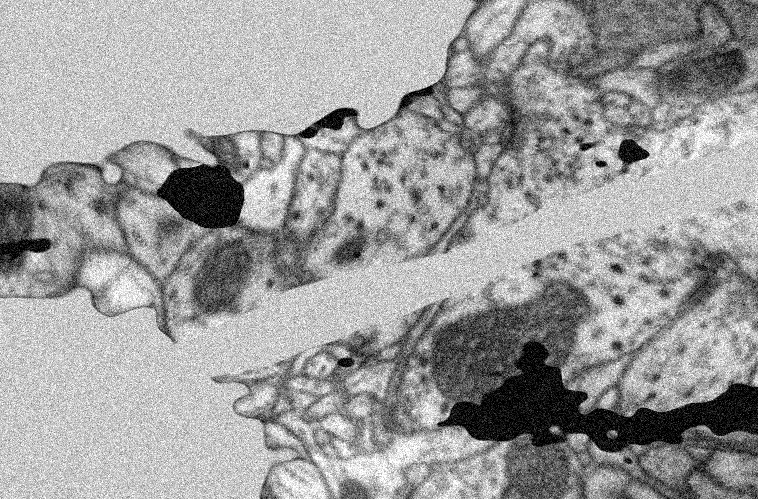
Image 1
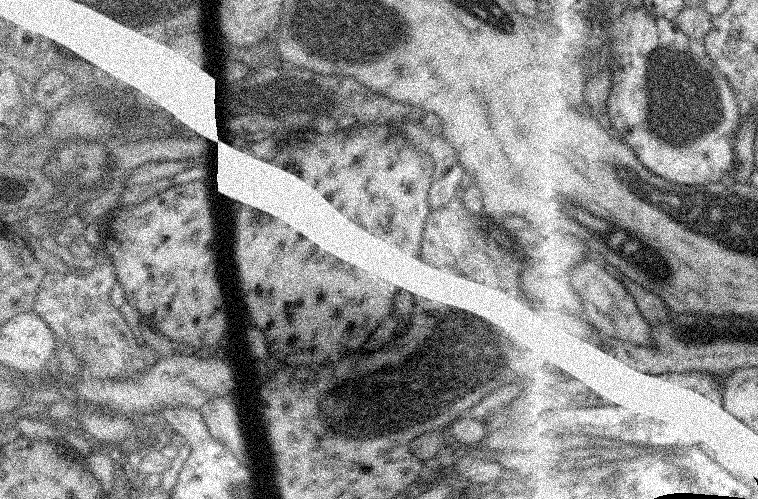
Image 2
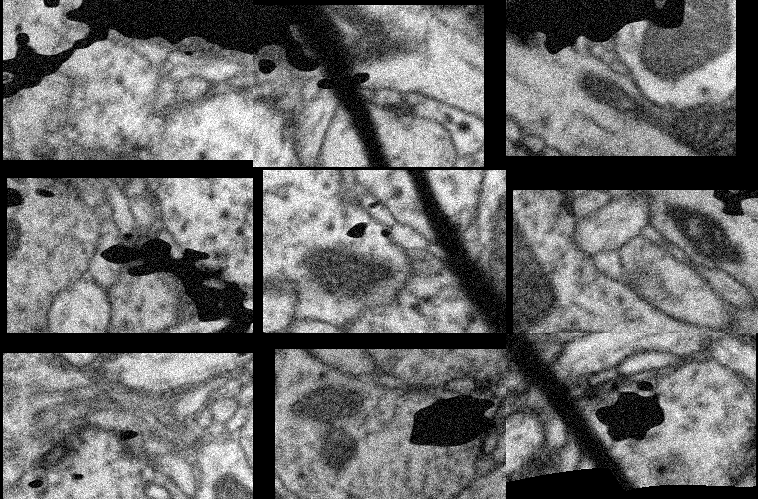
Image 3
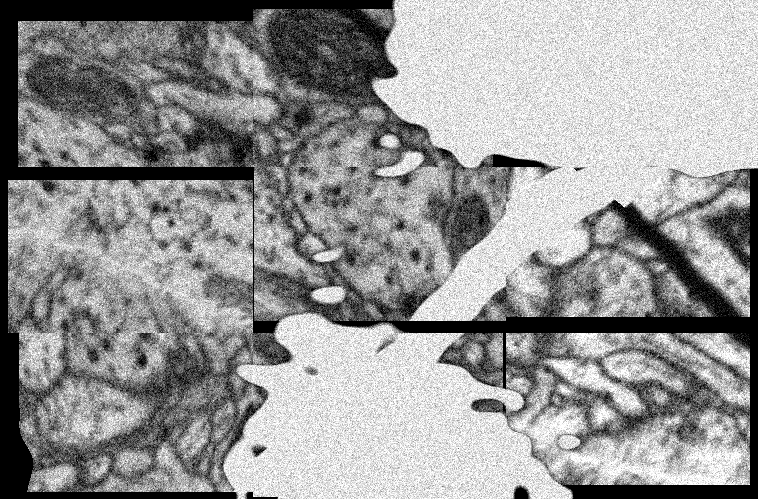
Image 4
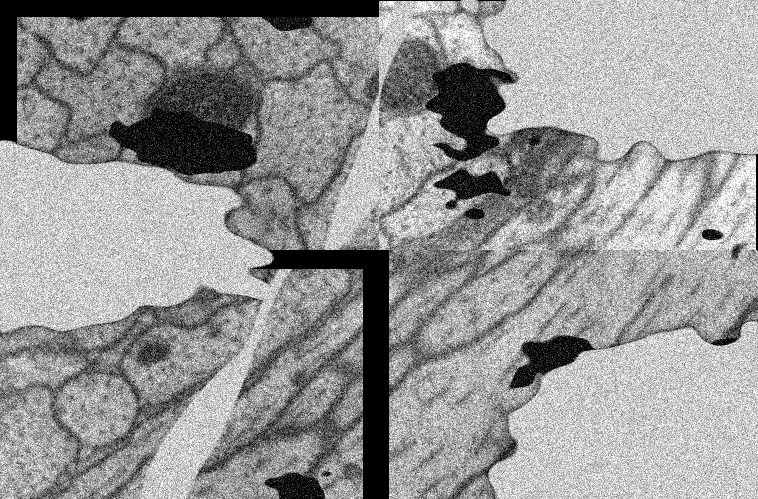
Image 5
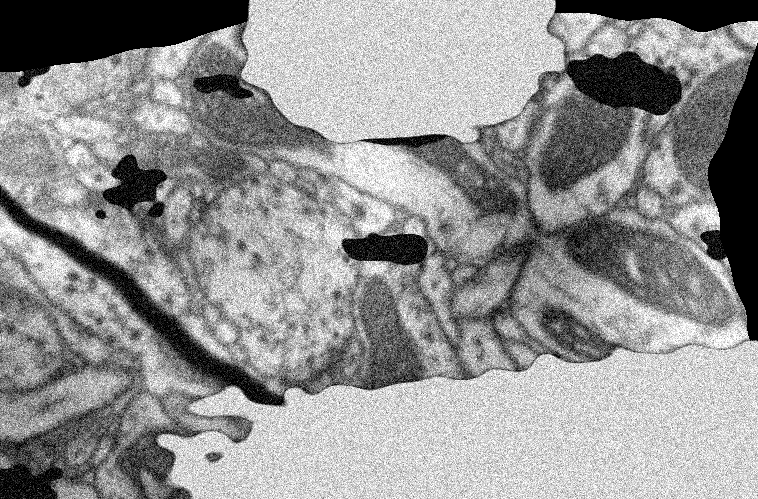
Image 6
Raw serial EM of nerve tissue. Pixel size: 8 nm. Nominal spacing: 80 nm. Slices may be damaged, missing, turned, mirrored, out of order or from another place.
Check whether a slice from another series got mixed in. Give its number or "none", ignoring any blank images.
5

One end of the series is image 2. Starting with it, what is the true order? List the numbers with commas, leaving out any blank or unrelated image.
2, 3, 6, 4, 1

